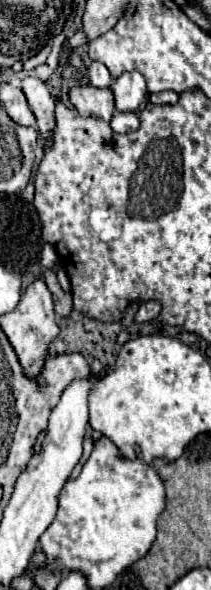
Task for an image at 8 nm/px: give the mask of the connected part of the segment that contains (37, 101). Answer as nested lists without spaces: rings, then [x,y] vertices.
[[[22,78],[20,88],[36,116],[38,132],[42,138],[52,136],[54,128],[54,98],[52,98],[52,88],[42,82],[40,78]]]

